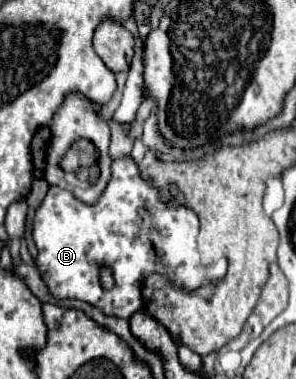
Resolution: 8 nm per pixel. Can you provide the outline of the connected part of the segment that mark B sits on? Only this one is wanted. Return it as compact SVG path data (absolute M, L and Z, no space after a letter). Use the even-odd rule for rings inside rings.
M129 157L117 159L111 165L111 181L95 205L85 205L77 201L69 191L59 187L49 187L45 199L35 211L33 219L33 241L37 245L37 267L43 271L47 285L55 297L83 299L99 305L107 315L131 317L141 309L141 285L149 273L167 273L175 285L185 289L195 289L207 281L219 281L225 273L209 273L199 263L197 235L199 221L191 209L183 207L183 197L173 189L173 201L161 203L157 189L149 187L137 171L137 163ZM107 263L113 269L115 287L103 291L99 285L99 265Z

